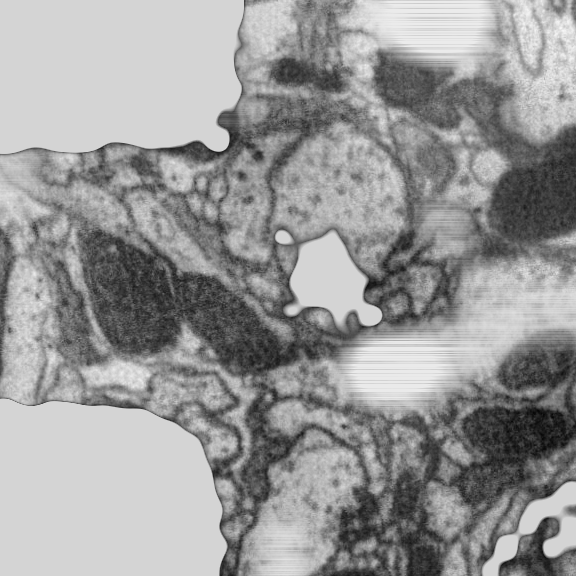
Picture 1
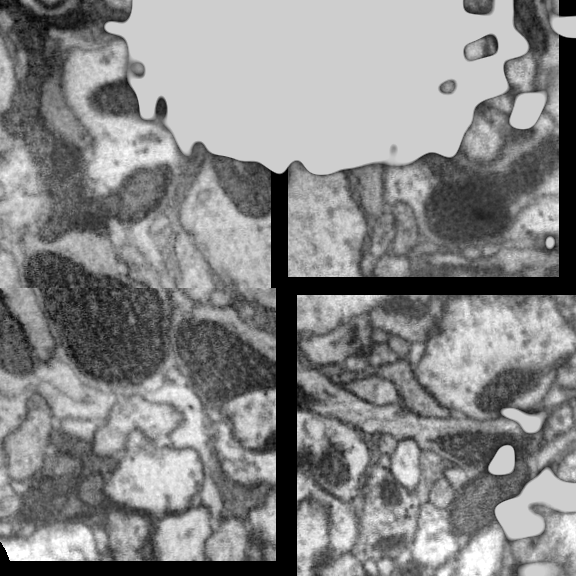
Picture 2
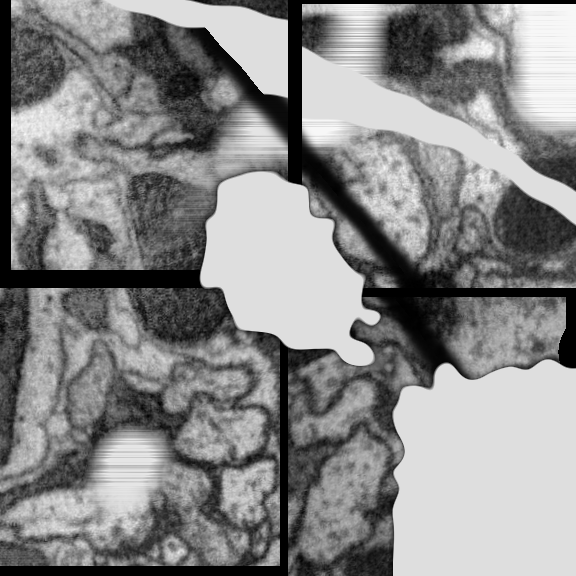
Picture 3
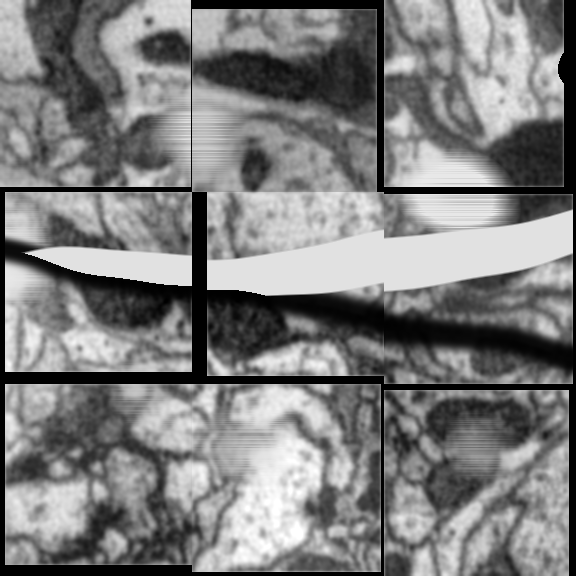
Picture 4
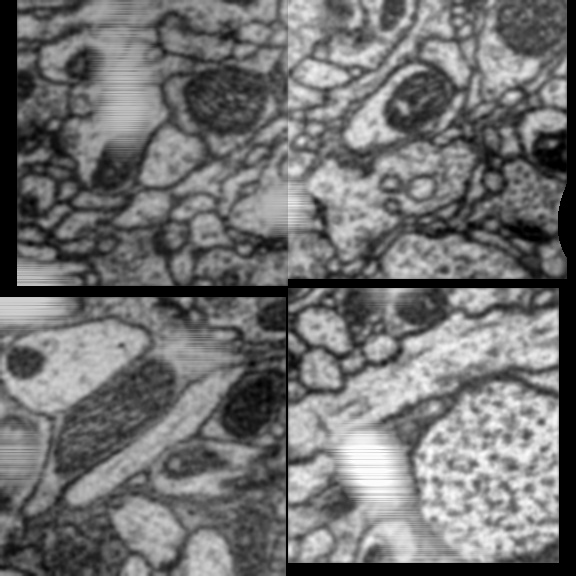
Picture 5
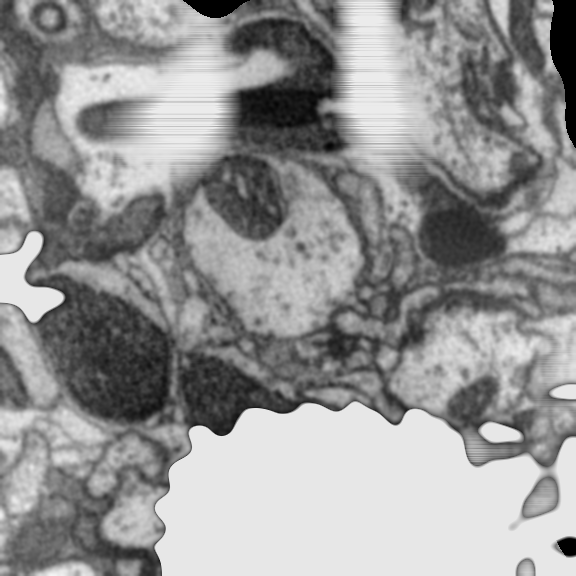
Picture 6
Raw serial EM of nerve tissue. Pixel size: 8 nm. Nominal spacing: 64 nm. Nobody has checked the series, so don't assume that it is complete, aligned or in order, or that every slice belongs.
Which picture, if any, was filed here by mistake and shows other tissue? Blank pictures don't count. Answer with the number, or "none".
5

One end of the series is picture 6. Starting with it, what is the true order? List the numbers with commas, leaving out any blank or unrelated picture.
6, 2, 3, 4, 1

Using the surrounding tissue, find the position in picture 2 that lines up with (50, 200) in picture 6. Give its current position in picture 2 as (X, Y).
(50, 178)

